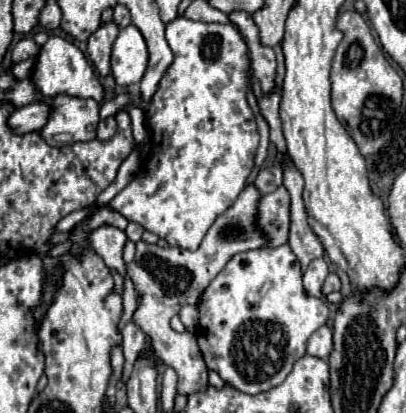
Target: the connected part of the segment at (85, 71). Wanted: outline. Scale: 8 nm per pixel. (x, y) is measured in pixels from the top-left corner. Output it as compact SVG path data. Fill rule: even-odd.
M50 36L48 42L40 48L40 54L38 54L34 70L32 70L32 82L34 82L36 90L46 98L54 98L60 94L78 96L78 98L94 98L96 102L102 102L102 98L104 98L104 86L100 84L98 76L94 74L90 62L82 54L82 50L60 36Z

